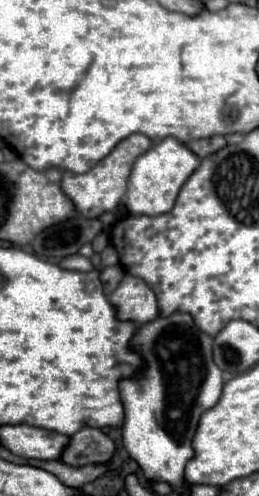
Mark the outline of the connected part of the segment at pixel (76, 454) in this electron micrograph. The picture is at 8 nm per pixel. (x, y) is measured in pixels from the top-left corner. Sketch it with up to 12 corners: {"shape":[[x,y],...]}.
{"shape":[[101,429],[71,437],[63,463],[109,463],[115,443]]}

